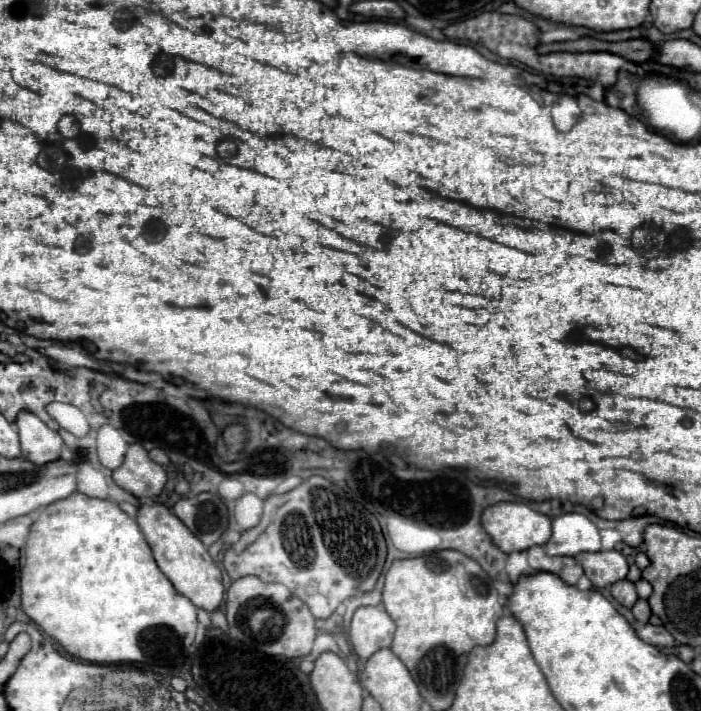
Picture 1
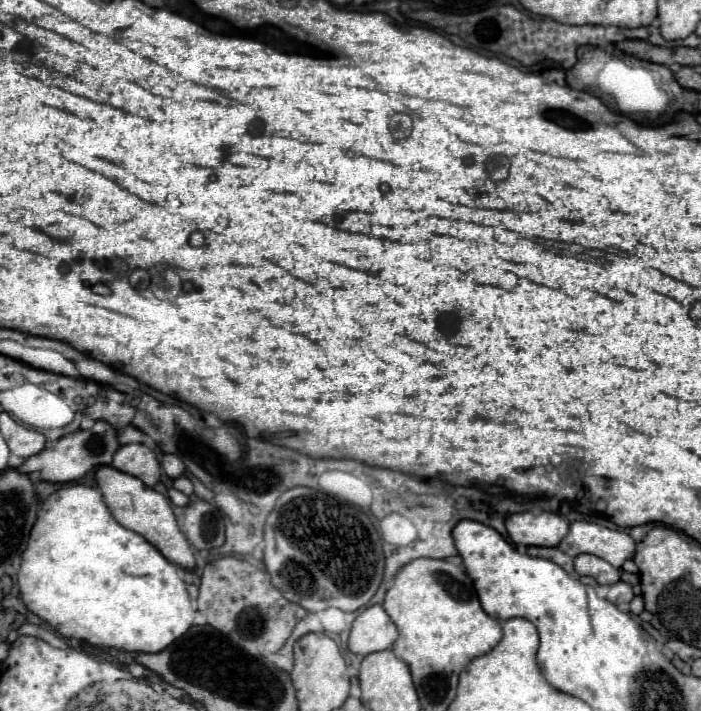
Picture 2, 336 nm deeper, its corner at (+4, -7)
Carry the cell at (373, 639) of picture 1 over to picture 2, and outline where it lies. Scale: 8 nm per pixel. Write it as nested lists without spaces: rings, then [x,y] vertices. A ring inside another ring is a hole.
[[[381,605],[363,609],[353,621],[349,635],[349,649],[357,655],[369,655],[389,649],[397,639],[397,627]]]

